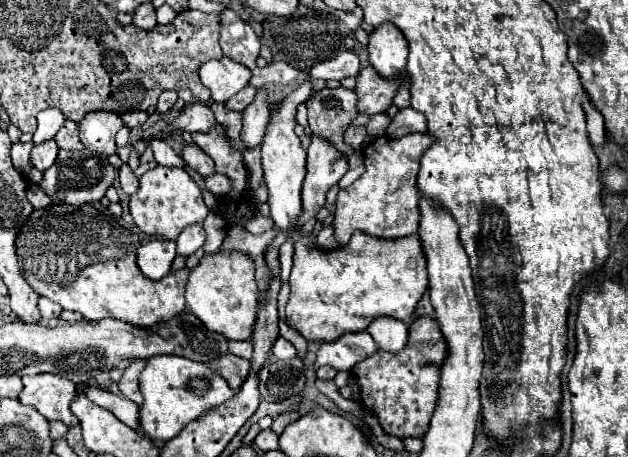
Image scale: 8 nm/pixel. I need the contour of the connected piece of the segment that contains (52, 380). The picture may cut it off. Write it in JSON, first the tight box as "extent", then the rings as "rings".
{"extent":[18,374,80,426],"rings":[[[54,374],[24,376],[24,390],[18,400],[36,408],[48,420],[60,420],[66,426],[78,426],[80,420],[72,414],[70,404],[76,400],[76,384]]]}

